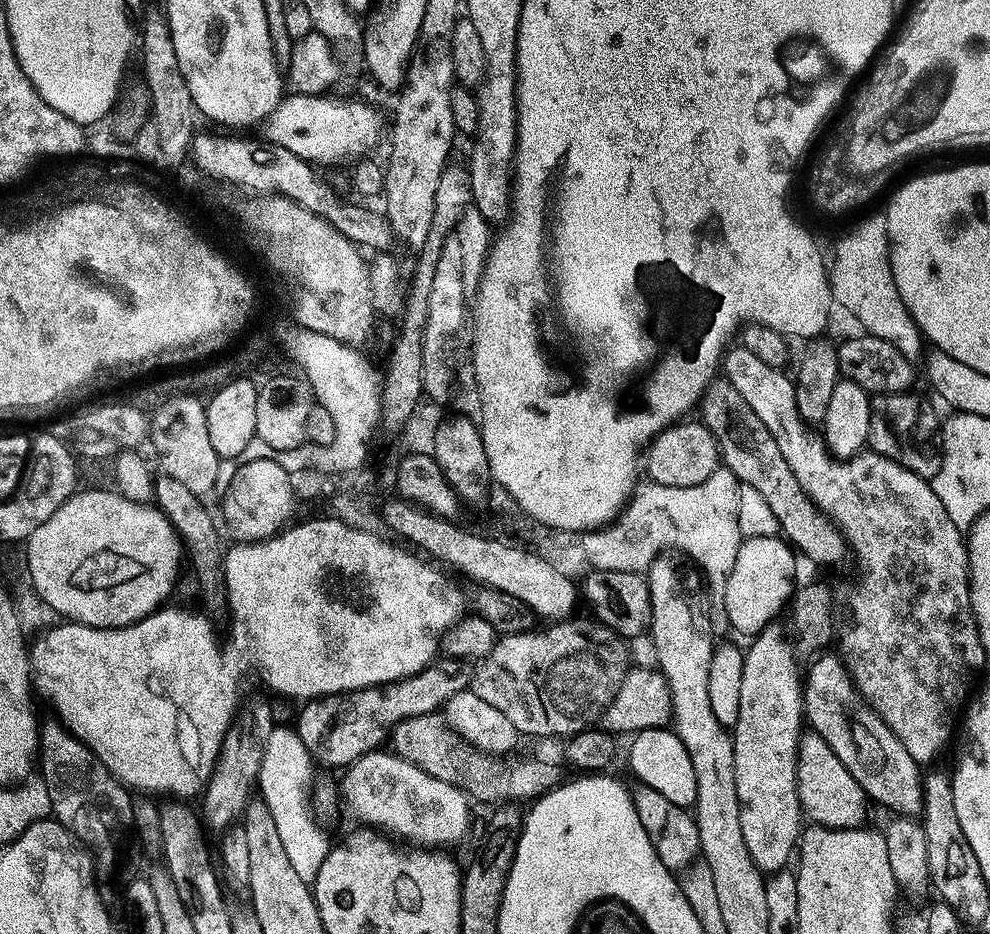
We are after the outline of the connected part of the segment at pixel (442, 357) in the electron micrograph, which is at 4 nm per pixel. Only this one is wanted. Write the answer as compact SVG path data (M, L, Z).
M455 234L447 236L442 242L442 254L438 254L438 266L434 266L434 286L430 286L428 313L424 326L424 369L422 382L424 396L436 404L444 404L452 396L452 368L448 365L448 343L452 335L464 324L464 307L462 286L461 243Z

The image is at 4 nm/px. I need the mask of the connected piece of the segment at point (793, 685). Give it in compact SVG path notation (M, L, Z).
M773 622L768 627L763 628L761 632L757 632L752 644L746 648L744 652L744 670L742 672L742 702L738 710L738 722L735 728L731 729L732 745L734 746L734 786L738 792L738 810L740 811L740 825L742 826L742 842L746 842L746 850L750 854L750 858L754 862L754 866L759 868L761 873L771 874L779 872L785 867L784 864L788 860L788 855L793 855L794 849L797 847L802 831L802 809L800 806L800 796L796 793L796 751L800 748L800 737L802 735L802 727L800 728L800 720L805 719L804 714L804 689L802 687L802 668L796 665L798 661L798 653L794 647L793 641L790 639L789 633L779 628L779 623Z

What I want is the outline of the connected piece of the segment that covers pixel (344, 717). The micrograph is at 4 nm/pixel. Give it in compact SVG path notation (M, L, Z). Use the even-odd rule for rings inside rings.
M441 659L420 672L393 683L360 688L338 695L307 701L298 716L296 729L312 758L320 765L345 768L360 756L379 749L390 731L405 719L439 711L454 694L471 687L474 666L471 661Z

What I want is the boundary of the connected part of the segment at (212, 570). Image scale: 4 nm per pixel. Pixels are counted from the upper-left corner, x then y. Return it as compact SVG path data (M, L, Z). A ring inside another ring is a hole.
M160 474L155 477L154 483L156 486L155 507L159 508L175 526L186 547L187 555L188 552L192 555L192 564L196 567L194 575L200 583L202 597L204 596L205 606L203 607L209 613L227 613L228 594L222 583L222 565L226 555L226 544L220 541L222 532L212 521L213 513L204 509L205 501L201 497L195 496L187 486L182 486L182 482L177 482L175 478Z

